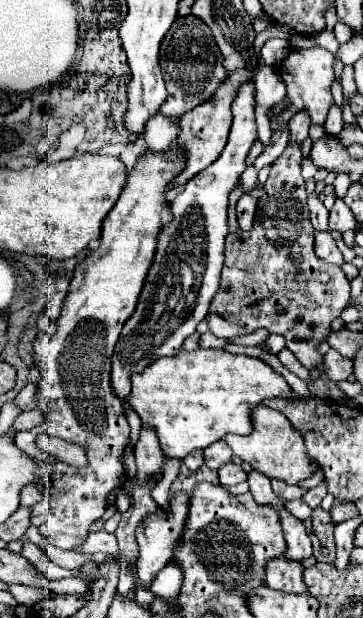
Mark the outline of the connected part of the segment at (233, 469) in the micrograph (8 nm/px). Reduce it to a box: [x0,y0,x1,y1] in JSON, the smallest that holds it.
[219,462,247,486]

